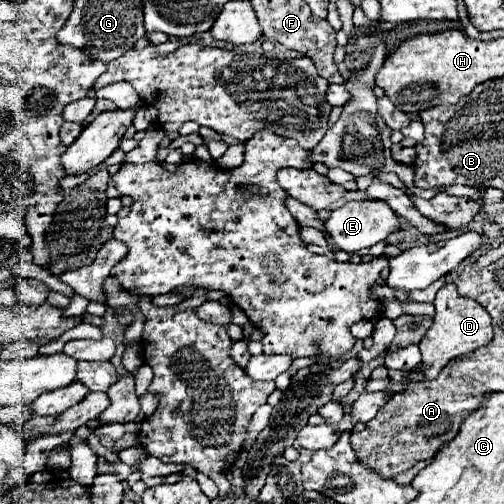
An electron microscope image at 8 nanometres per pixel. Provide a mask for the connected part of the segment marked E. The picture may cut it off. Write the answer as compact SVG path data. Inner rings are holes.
M362 200L362 202L346 202L344 206L332 210L330 218L324 220L324 226L326 226L326 232L330 234L332 242L340 250L344 250L348 254L356 254L360 250L374 246L380 240L386 240L390 232L400 228L400 222L398 222L396 214L392 212L392 208L388 208L388 204L384 204L382 200Z

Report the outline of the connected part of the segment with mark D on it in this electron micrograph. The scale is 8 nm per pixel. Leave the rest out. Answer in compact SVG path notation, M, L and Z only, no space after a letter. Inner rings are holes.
M450 282L438 290L434 306L436 306L434 322L432 322L430 330L426 332L424 340L420 340L420 344L418 344L420 352L422 352L422 372L428 380L436 378L440 368L444 368L452 358L472 352L492 340L490 314L476 300L460 296L454 282Z

